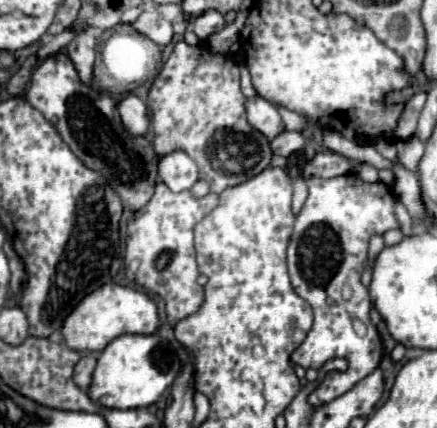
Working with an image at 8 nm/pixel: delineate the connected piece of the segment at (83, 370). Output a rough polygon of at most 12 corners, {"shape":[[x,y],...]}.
{"shape":[[84,354],[74,368],[74,382],[86,390],[96,358]]}

